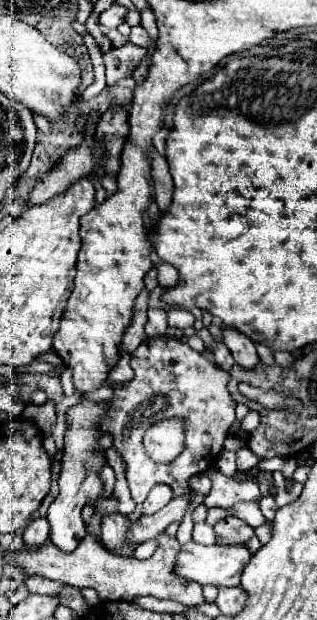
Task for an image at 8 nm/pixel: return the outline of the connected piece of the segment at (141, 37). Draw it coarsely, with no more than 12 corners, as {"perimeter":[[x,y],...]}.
{"perimeter":[[140,26],[132,28],[130,40],[148,48],[148,34]]}

